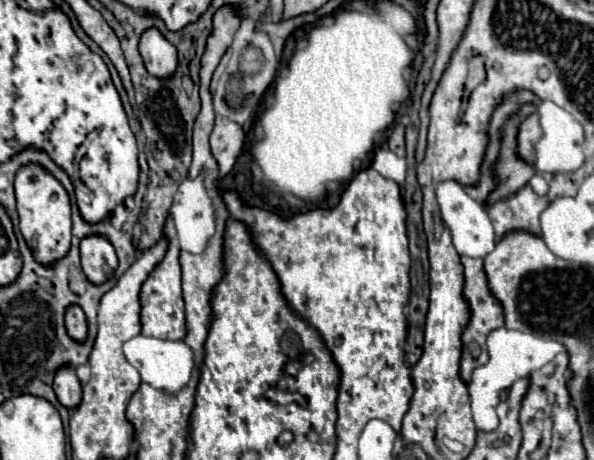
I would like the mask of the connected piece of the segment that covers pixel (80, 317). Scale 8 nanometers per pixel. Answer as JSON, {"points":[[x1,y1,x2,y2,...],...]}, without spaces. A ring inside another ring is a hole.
{"points":[[70,305,66,309,66,329,72,339,76,341,86,339,86,315,78,305]]}

